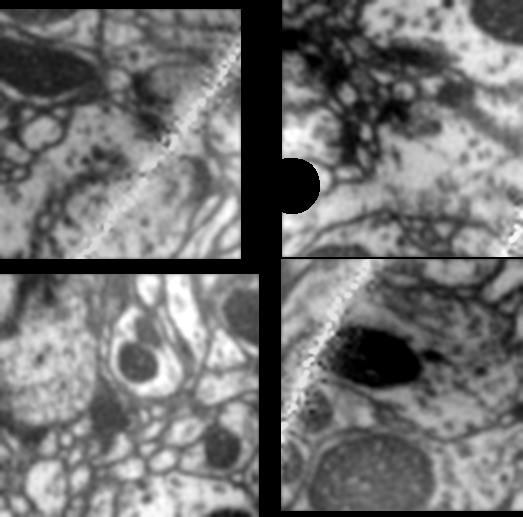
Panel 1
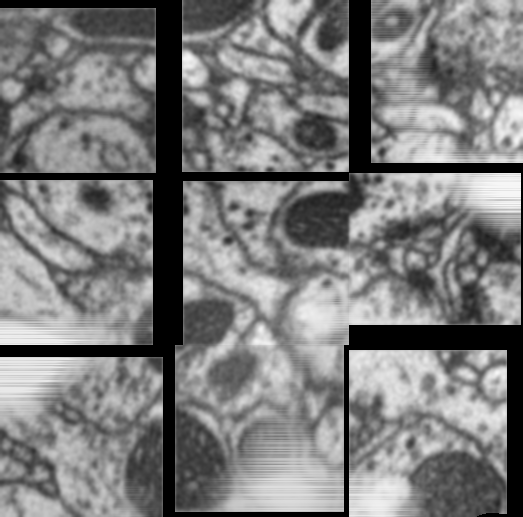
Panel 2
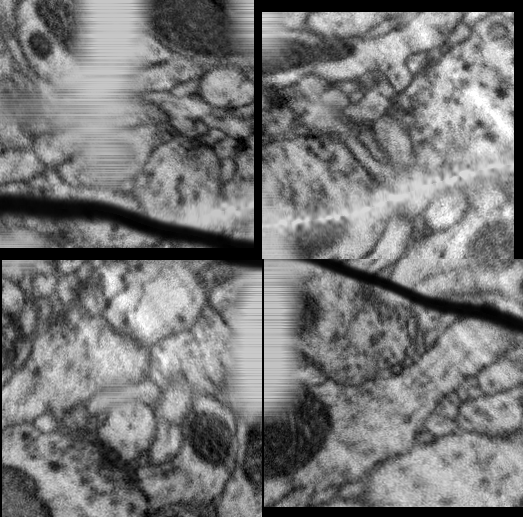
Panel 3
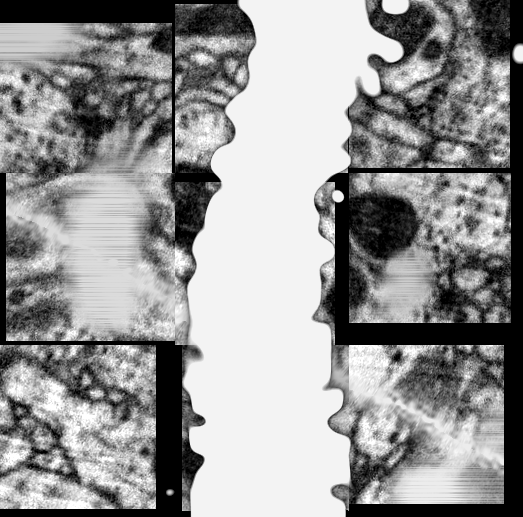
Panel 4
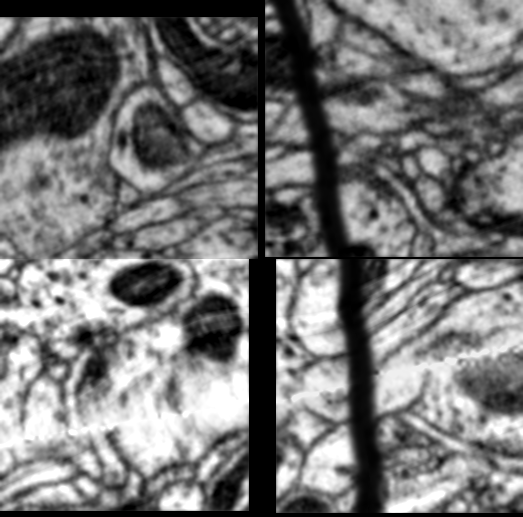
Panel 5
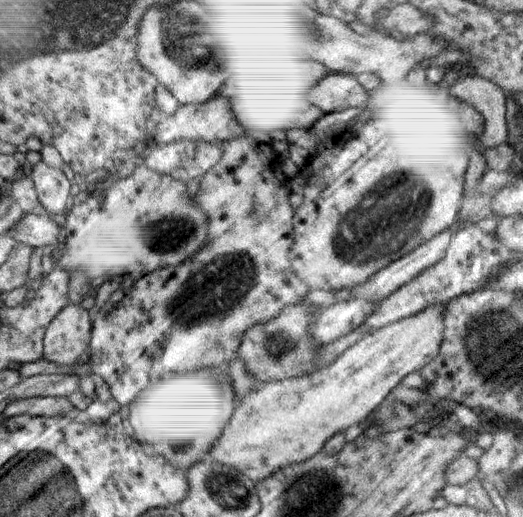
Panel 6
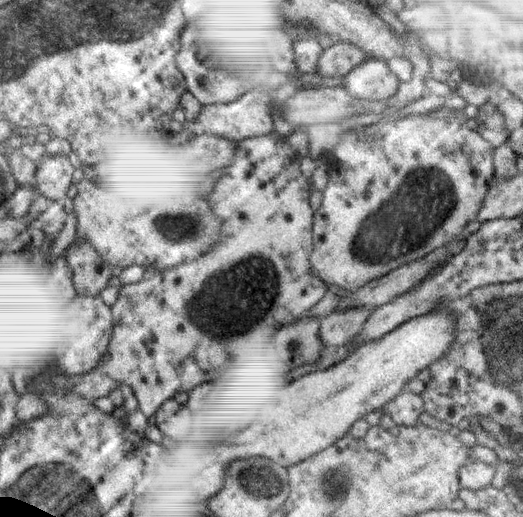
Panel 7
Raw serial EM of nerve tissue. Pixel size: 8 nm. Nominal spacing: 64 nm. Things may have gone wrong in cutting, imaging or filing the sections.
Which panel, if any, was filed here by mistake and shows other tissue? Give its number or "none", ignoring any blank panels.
none

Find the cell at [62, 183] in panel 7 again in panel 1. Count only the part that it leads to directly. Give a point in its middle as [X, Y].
[45, 483]

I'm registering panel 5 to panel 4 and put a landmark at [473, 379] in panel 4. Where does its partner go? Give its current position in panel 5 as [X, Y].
[82, 445]

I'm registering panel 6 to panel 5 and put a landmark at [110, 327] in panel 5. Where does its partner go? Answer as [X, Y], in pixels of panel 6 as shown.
[131, 274]

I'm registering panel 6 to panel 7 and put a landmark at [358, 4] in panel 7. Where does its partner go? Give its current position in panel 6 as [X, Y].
[326, 19]

